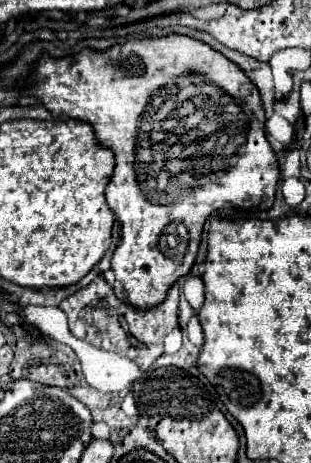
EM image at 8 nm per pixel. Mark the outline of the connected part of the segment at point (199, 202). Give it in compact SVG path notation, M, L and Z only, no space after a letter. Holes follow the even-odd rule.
M169 35L155 39L131 39L125 45L115 45L101 53L85 51L83 57L43 57L33 73L29 93L39 97L53 115L67 115L91 123L97 141L115 153L115 173L105 191L107 203L121 223L121 241L111 259L111 269L115 273L113 291L131 307L151 309L161 305L167 291L191 271L201 243L203 225L213 211L227 205L255 212L273 207L279 163L269 141L265 141L265 135L259 133L259 129L265 129L265 111L257 87L239 67L235 67L235 63L203 41ZM189 73L201 75L205 81L219 85L227 93L227 117L221 125L221 129L225 129L227 143L223 143L223 147L229 145L233 129L237 133L237 125L239 129L257 131L241 137L245 143L245 155L235 167L219 173L213 181L193 189L191 193L181 187L173 191L165 203L161 203L153 173L149 177L147 171L141 171L141 187L137 183L139 121L151 97L161 87L175 85L177 77ZM173 195L177 195L177 199L173 199Z

